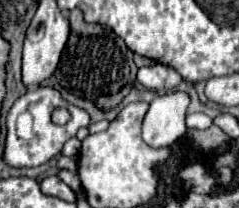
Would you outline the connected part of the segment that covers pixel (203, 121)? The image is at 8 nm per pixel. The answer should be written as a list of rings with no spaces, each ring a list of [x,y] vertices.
[[[199,112],[199,114],[189,114],[189,116],[187,116],[187,128],[203,130],[203,128],[209,128],[211,124],[213,124],[213,120],[211,120],[207,114],[203,114],[203,112]]]

